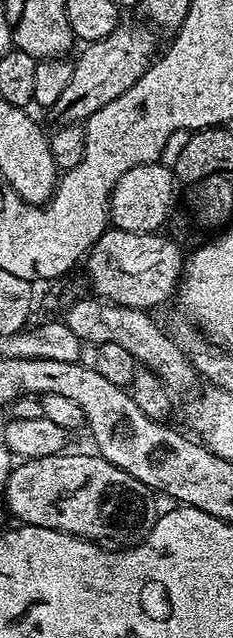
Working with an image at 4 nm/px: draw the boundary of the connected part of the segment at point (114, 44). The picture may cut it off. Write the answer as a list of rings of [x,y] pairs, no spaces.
[[[121,23],[117,29],[110,31],[110,35],[106,35],[106,39],[87,42],[81,49],[84,50],[80,58],[75,58],[72,66],[70,84],[62,90],[58,102],[52,106],[52,113],[60,123],[87,122],[94,111],[102,111],[106,103],[114,103],[126,95],[126,91],[130,91],[130,87],[134,87],[134,83],[138,83],[140,76],[148,70],[157,52],[149,31],[128,23]]]

